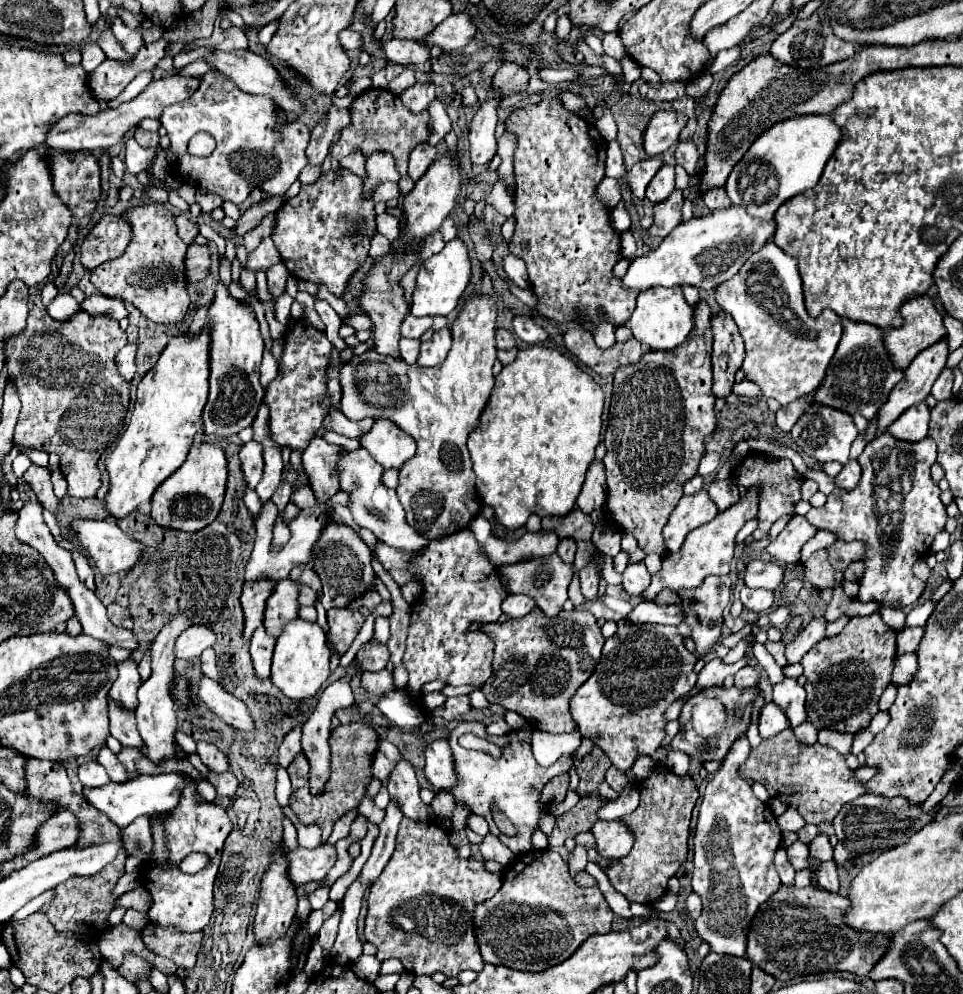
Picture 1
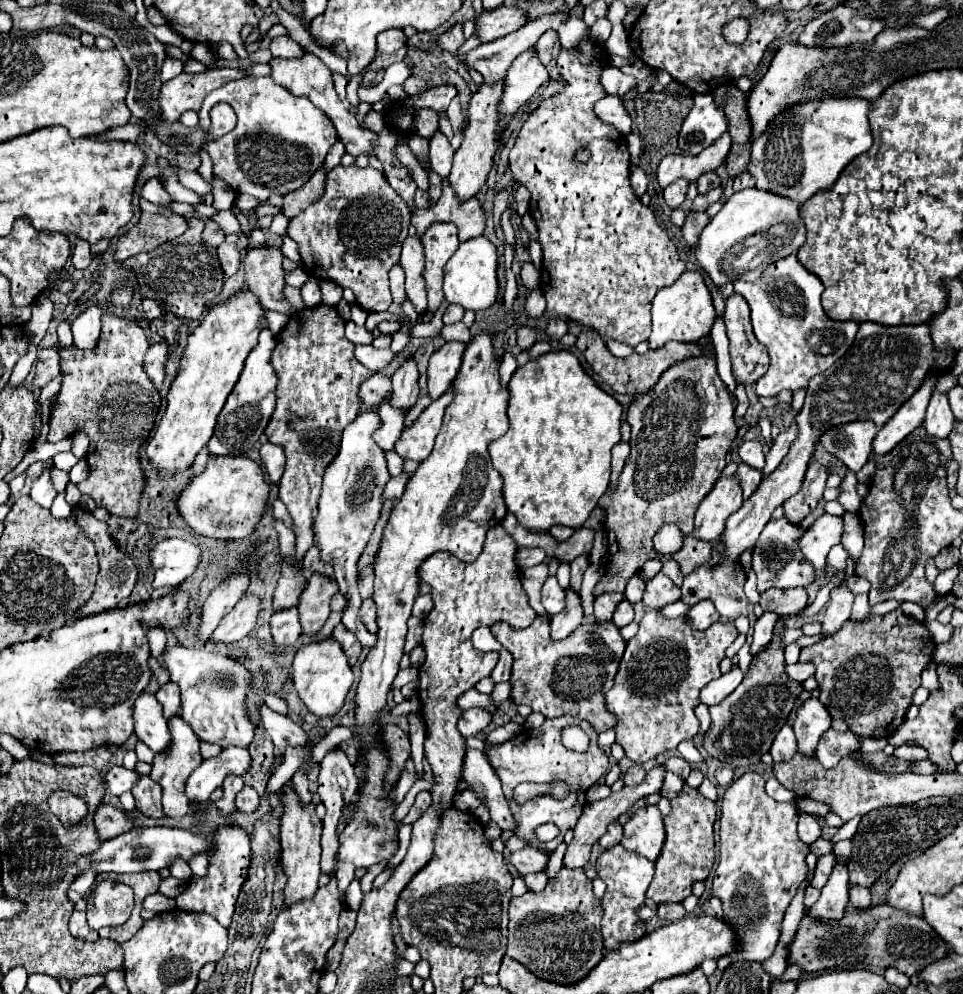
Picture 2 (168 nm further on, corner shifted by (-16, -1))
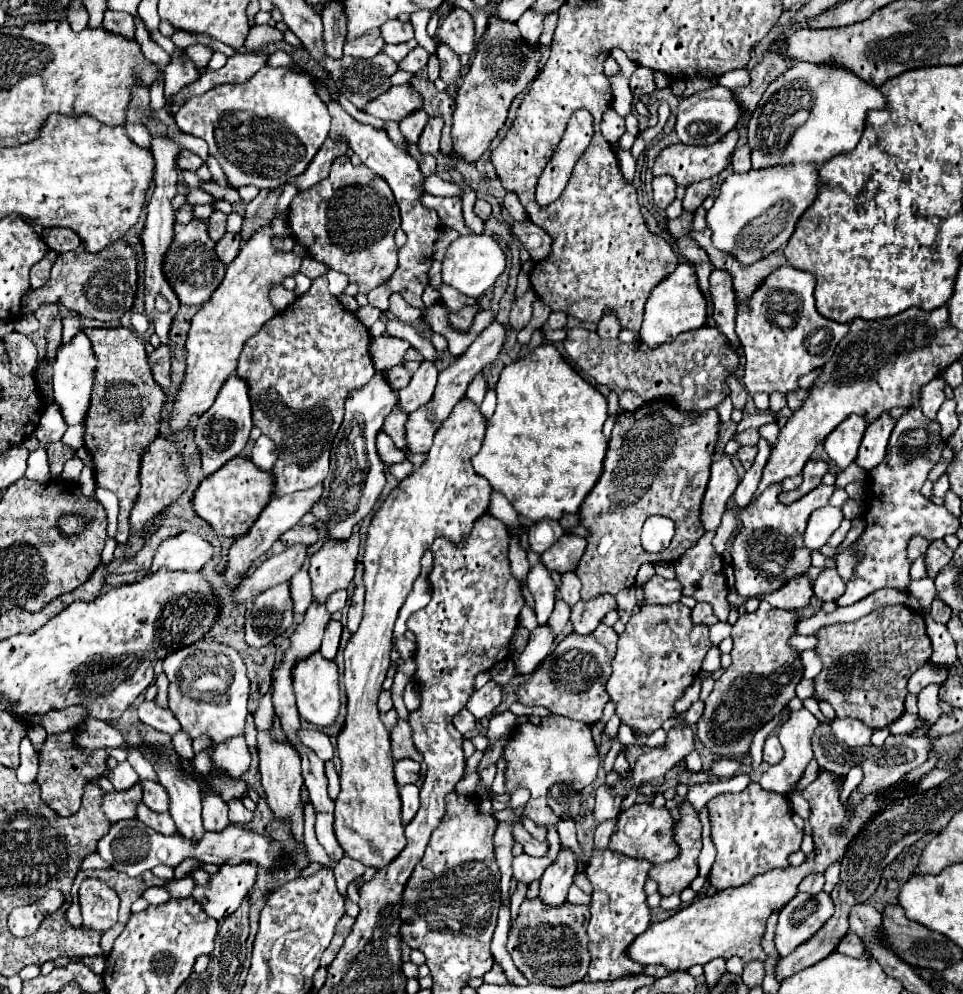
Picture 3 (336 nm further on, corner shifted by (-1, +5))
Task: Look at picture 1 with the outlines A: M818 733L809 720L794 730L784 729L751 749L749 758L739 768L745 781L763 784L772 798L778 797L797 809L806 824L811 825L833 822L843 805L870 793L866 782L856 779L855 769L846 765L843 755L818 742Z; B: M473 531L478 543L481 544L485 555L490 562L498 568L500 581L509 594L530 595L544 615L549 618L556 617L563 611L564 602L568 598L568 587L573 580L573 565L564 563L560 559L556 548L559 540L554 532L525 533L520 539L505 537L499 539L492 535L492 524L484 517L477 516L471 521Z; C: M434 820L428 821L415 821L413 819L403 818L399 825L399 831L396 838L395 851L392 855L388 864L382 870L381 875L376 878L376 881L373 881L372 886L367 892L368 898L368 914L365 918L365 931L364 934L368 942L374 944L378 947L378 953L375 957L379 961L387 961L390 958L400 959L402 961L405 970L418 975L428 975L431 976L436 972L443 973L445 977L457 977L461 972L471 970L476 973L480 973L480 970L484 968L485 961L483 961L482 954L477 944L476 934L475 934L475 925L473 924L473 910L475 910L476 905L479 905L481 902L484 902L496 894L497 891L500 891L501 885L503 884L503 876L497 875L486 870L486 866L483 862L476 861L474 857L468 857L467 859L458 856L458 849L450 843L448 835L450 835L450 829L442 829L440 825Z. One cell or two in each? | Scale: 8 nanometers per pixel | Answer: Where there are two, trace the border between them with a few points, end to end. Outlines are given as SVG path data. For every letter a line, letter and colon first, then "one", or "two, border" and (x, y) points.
A: two, border (793, 730), (793, 734), (805, 744), (818, 742)
B: two, border (555, 552), (544, 558), (536, 557), (521, 562), (505, 563), (498, 568)
C: one

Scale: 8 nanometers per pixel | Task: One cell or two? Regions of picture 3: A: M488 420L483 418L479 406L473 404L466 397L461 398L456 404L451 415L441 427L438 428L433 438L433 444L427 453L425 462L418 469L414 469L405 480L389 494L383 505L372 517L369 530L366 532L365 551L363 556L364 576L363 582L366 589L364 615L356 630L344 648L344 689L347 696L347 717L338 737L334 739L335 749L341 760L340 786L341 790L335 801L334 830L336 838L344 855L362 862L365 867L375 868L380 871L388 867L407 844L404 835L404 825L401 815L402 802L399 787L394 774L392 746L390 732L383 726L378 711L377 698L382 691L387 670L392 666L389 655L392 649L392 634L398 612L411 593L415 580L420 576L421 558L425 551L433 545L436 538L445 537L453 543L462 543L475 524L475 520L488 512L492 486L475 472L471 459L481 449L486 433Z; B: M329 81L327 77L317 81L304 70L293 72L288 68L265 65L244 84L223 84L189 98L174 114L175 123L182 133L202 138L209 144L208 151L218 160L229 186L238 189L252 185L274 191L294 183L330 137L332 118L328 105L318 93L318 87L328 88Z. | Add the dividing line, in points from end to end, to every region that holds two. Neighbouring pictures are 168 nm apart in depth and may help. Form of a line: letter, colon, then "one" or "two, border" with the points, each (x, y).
A: one
B: one

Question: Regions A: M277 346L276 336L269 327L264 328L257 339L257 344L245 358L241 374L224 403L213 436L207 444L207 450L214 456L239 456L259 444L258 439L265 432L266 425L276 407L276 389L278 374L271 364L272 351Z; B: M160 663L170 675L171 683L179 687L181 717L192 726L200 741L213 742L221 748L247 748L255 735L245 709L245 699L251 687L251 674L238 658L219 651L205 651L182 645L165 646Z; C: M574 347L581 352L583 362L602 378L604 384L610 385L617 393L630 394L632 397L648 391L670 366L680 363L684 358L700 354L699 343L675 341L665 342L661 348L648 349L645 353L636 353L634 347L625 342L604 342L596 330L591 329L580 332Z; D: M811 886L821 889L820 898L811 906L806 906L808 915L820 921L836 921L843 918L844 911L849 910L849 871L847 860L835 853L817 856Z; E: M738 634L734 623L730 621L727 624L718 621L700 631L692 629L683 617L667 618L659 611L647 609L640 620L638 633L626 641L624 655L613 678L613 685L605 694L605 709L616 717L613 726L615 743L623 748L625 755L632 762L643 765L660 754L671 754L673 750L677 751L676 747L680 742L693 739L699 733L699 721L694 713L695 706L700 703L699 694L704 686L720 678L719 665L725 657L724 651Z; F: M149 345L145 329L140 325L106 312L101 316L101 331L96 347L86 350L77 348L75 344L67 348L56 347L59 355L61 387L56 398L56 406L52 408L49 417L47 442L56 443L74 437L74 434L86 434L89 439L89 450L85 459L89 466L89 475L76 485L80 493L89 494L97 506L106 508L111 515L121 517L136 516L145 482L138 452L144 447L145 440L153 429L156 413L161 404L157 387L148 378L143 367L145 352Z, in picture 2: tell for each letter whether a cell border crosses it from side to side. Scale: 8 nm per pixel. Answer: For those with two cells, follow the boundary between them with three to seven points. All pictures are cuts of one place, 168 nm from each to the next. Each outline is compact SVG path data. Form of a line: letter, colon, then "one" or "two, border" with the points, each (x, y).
A: one
B: one
C: two, border (607, 343), (608, 349), (617, 357), (626, 357), (634, 351)
D: two, border (834, 853), (833, 866), (825, 884), (820, 888)
E: one
F: one

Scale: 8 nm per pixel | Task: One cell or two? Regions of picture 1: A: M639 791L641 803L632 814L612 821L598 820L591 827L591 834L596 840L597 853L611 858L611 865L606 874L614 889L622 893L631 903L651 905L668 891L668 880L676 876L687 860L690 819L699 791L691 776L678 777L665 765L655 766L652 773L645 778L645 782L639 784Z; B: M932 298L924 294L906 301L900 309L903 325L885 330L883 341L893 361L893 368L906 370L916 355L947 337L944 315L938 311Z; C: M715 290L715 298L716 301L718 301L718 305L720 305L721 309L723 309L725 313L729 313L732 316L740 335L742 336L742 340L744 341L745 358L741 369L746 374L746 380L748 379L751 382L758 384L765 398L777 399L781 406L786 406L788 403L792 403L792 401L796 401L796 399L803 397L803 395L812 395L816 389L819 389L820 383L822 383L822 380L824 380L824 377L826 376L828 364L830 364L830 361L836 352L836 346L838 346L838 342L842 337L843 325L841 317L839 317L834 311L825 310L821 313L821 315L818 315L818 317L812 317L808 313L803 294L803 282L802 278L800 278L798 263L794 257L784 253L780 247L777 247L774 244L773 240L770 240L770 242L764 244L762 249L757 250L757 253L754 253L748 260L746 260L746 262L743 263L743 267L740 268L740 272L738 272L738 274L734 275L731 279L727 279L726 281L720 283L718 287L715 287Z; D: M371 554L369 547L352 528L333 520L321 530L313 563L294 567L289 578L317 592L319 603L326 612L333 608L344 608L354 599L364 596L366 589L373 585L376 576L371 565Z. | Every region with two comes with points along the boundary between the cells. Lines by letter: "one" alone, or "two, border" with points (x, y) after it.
A: two, border (621, 819), (628, 825), (634, 835), (633, 844), (627, 854), (611, 860)
B: one
C: one
D: two, border (311, 564), (321, 582), (320, 596)

